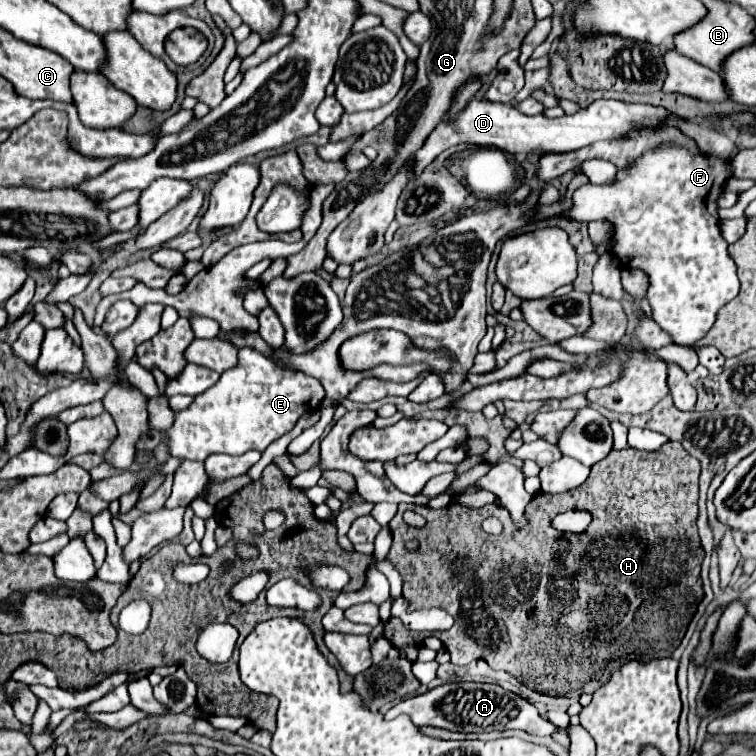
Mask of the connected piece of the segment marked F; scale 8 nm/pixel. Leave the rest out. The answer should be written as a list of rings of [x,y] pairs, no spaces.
[[[663,147],[643,155],[631,169],[617,173],[615,185],[583,185],[573,193],[569,217],[577,221],[605,219],[613,223],[613,255],[625,267],[639,267],[649,275],[647,301],[653,321],[671,333],[675,343],[693,345],[701,341],[715,323],[717,311],[739,293],[737,265],[727,251],[727,241],[719,231],[717,199],[731,175],[727,161],[707,153],[691,155],[687,149]]]

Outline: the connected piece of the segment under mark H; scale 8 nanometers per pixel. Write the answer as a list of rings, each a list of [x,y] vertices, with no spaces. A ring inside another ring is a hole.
[[[667,441],[653,453],[631,447],[611,451],[603,461],[591,467],[589,479],[577,489],[559,495],[535,495],[525,509],[529,525],[521,529],[515,527],[511,513],[497,505],[471,509],[449,503],[443,509],[431,509],[427,505],[399,503],[399,511],[391,521],[393,547],[389,559],[403,575],[403,597],[409,601],[409,611],[441,607],[455,619],[451,629],[435,633],[451,653],[455,665],[485,659],[493,669],[503,669],[529,685],[529,689],[545,695],[569,697],[573,693],[595,693],[609,681],[613,671],[633,659],[649,661],[669,657],[681,643],[691,615],[703,599],[699,571],[705,553],[695,527],[699,473],[699,461],[691,457],[679,441]],[[407,509],[423,515],[427,525],[421,529],[409,527],[403,521]],[[567,509],[585,509],[591,513],[593,519],[585,533],[565,535],[551,527],[551,519]],[[487,517],[497,517],[503,523],[501,535],[493,537],[481,529],[481,521]],[[411,539],[419,541],[417,551],[405,549],[405,543]],[[683,541],[689,545],[687,551],[681,551]],[[511,561],[523,561],[519,569],[521,575],[511,575]],[[535,587],[549,591],[549,599],[541,597],[537,601],[543,617],[535,615]]]

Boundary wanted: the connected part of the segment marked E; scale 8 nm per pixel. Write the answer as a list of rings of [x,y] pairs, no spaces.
[[[241,347],[239,361],[233,369],[223,371],[219,381],[211,389],[197,395],[195,401],[187,409],[179,411],[173,427],[167,433],[149,431],[147,435],[141,435],[141,439],[137,441],[137,449],[139,449],[139,445],[143,445],[143,449],[155,449],[161,441],[167,441],[173,457],[193,459],[193,461],[205,461],[211,453],[229,453],[229,455],[239,453],[241,455],[249,449],[265,451],[275,439],[279,439],[281,435],[291,431],[301,415],[305,415],[307,411],[319,409],[323,399],[325,399],[325,393],[323,393],[323,385],[319,379],[315,379],[303,371],[283,369],[253,347]]]

